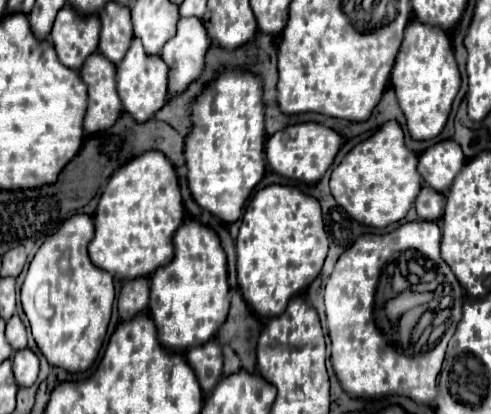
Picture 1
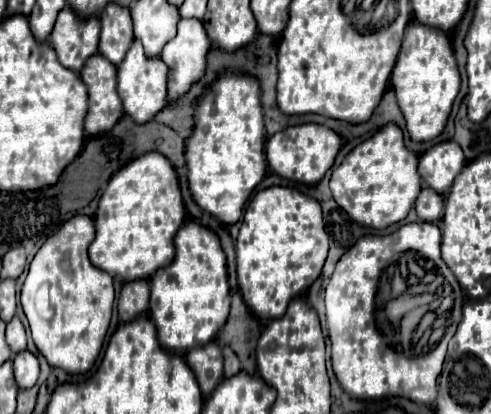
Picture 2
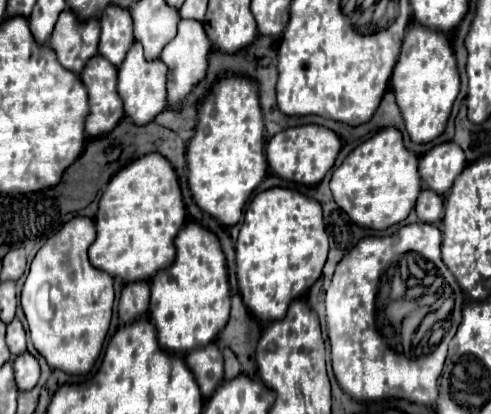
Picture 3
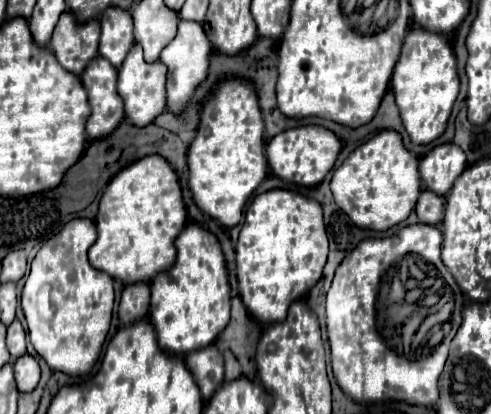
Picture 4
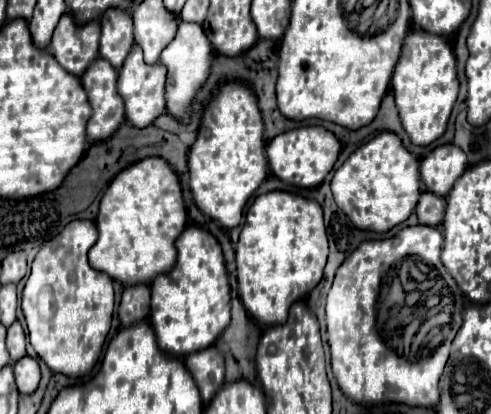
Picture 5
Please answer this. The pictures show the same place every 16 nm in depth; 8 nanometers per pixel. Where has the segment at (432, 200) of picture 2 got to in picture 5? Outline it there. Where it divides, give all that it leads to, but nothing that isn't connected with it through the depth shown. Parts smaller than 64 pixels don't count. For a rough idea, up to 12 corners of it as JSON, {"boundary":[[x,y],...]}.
{"boundary":[[424,192],[416,206],[418,222],[440,226],[444,198]]}

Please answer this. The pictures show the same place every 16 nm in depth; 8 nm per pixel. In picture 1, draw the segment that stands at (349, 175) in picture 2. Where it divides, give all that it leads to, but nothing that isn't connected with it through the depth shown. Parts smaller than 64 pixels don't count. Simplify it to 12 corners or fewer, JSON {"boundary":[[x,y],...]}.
{"boundary":[[392,120],[332,170],[334,200],[386,228],[422,188]]}

